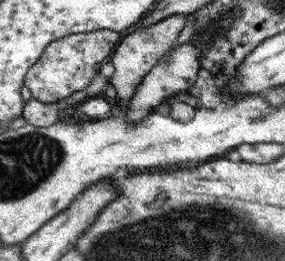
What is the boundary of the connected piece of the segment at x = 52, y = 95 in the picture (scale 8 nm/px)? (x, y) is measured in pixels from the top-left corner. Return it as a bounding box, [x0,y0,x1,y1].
[25,30,124,104]

